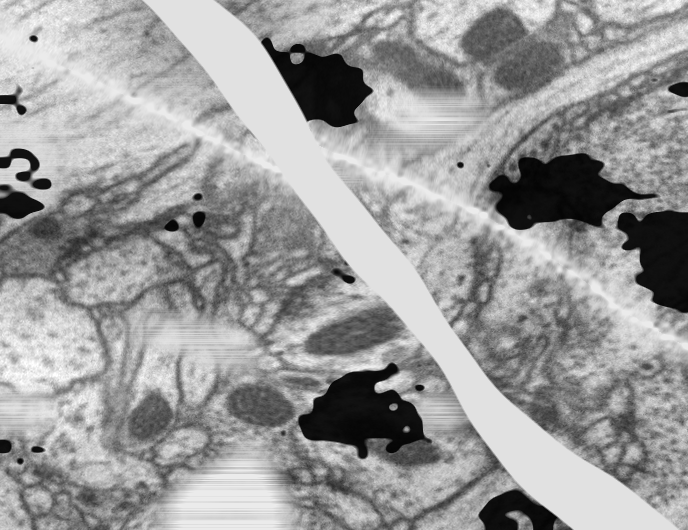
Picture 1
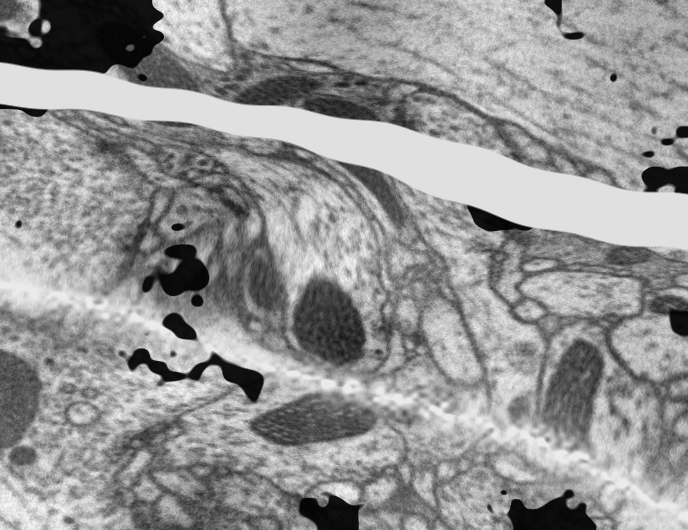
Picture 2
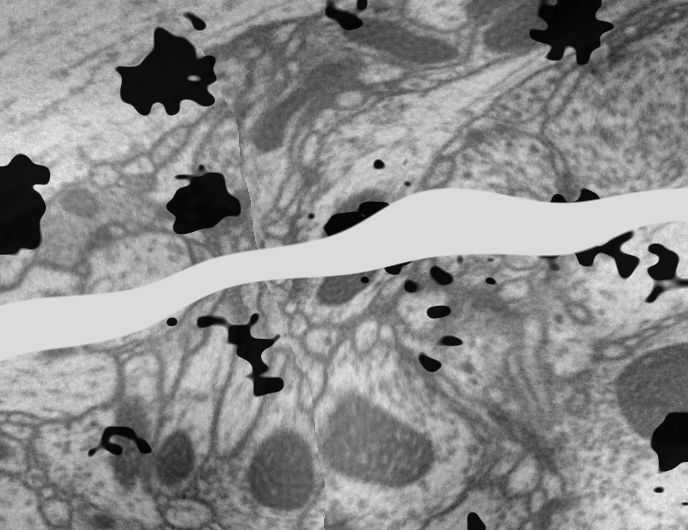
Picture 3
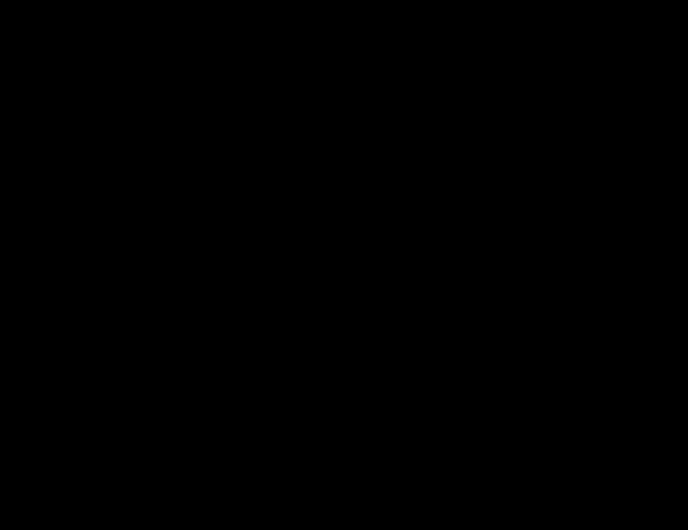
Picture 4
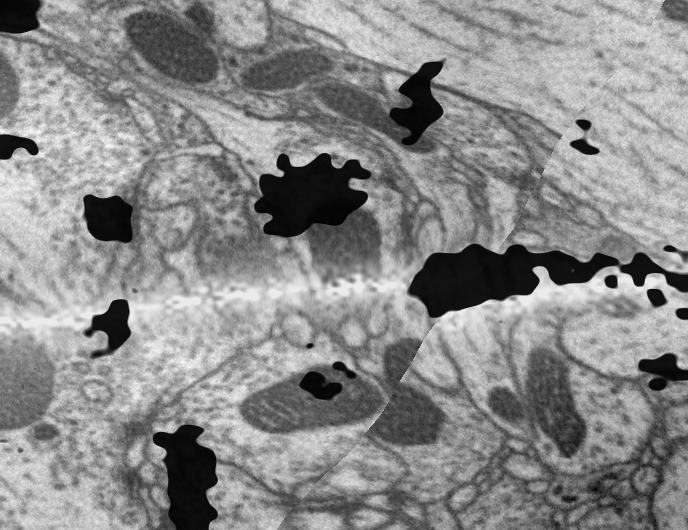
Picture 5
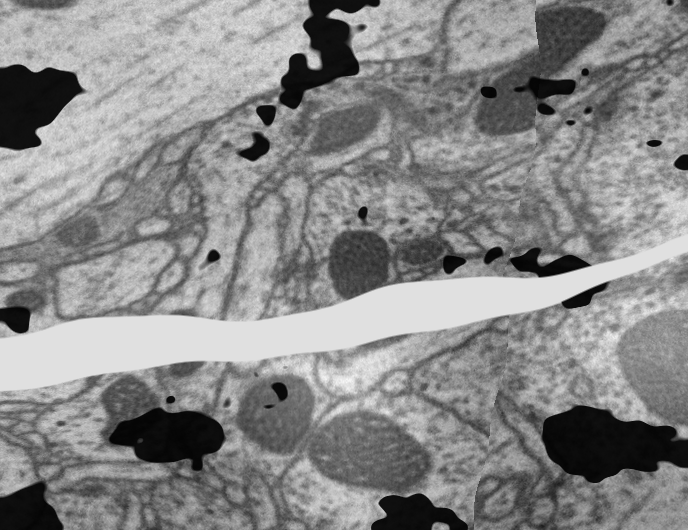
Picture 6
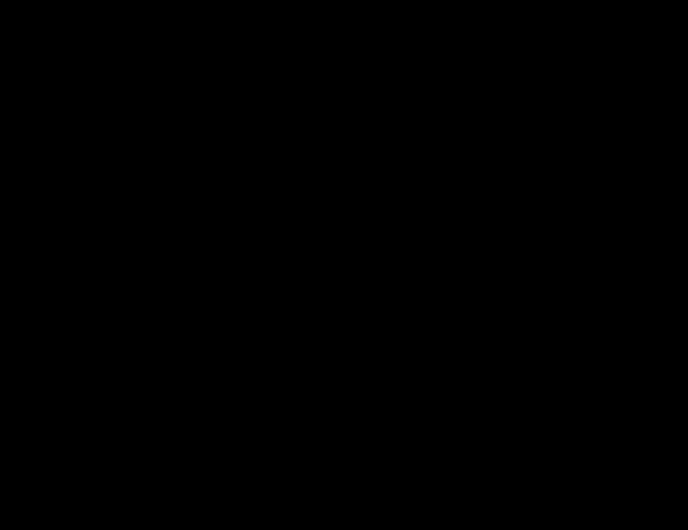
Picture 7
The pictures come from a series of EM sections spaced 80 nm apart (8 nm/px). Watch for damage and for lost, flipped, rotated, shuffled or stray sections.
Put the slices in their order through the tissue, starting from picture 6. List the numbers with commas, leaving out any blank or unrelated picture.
6, 2, 5, 3, 1

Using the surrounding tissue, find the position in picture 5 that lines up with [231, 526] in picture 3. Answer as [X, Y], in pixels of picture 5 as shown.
[468, 468]

